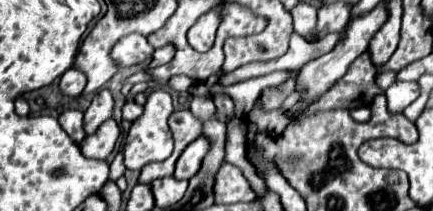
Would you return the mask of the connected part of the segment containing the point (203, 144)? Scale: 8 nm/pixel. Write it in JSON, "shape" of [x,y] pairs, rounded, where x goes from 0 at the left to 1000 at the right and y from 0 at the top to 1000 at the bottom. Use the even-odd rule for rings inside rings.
{"shape":[[[460,649],[450,659],[450,678],[441,678],[423,725],[418,744],[409,754],[409,782],[404,782],[404,839],[409,848],[441,848],[460,791],[464,791],[464,763],[469,744],[478,735],[483,716],[483,668],[473,649]]]}

